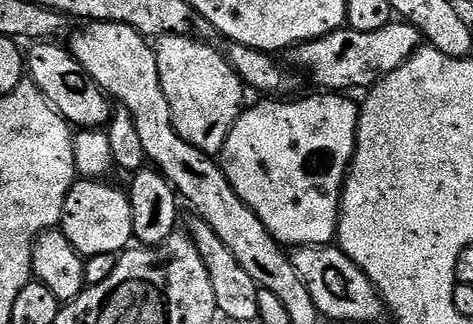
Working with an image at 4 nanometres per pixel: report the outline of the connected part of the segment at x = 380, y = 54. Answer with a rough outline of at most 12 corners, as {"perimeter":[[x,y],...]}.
{"perimeter":[[409,22],[293,47],[326,92],[373,88],[423,45]]}

